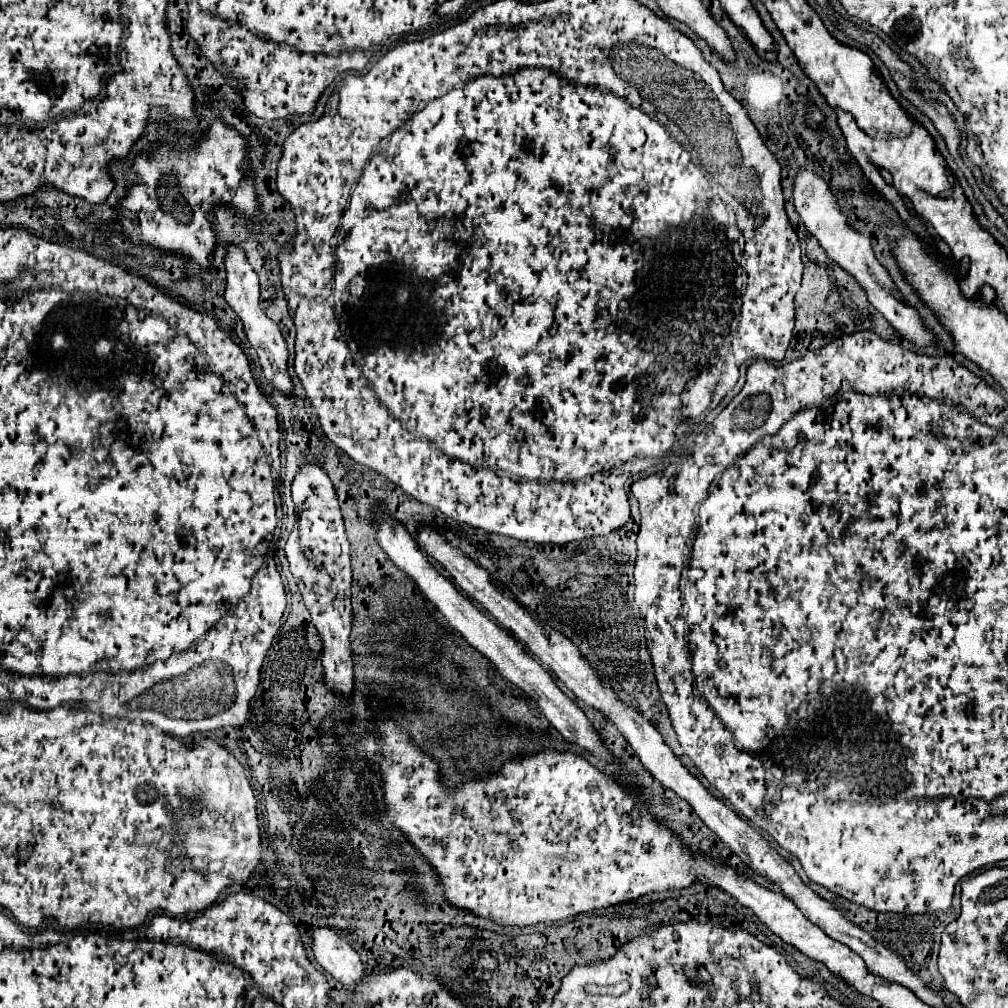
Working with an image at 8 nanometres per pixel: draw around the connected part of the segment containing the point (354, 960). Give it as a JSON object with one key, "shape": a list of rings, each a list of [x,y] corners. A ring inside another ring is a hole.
{"shape":[[[316,928],[312,934],[314,956],[326,972],[340,984],[352,988],[364,978],[364,964],[356,950],[328,928]]]}

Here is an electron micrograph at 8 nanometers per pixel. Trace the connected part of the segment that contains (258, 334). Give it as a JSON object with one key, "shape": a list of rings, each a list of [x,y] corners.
{"shape":[[[228,246],[228,254],[226,254],[226,272],[228,272],[228,286],[226,286],[226,302],[228,306],[238,314],[238,318],[244,322],[244,330],[248,336],[248,342],[252,344],[252,348],[256,348],[258,352],[258,360],[260,360],[260,368],[264,372],[264,378],[268,380],[268,384],[278,390],[284,396],[290,396],[294,390],[294,382],[288,374],[288,348],[286,342],[282,338],[282,332],[278,328],[276,322],[272,322],[264,310],[260,308],[260,292],[258,292],[258,276],[252,270],[252,266],[246,260],[244,250],[236,248],[236,246]]]}

